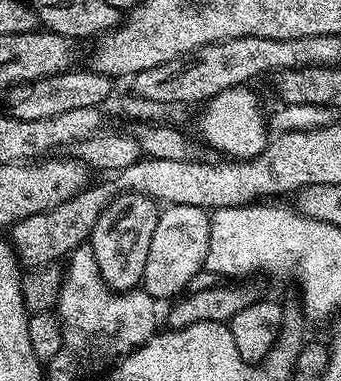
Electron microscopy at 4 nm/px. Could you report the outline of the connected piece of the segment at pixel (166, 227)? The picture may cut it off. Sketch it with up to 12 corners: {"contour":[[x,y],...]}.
{"contour":[[159,212],[141,288],[177,298],[206,263],[210,213]]}

